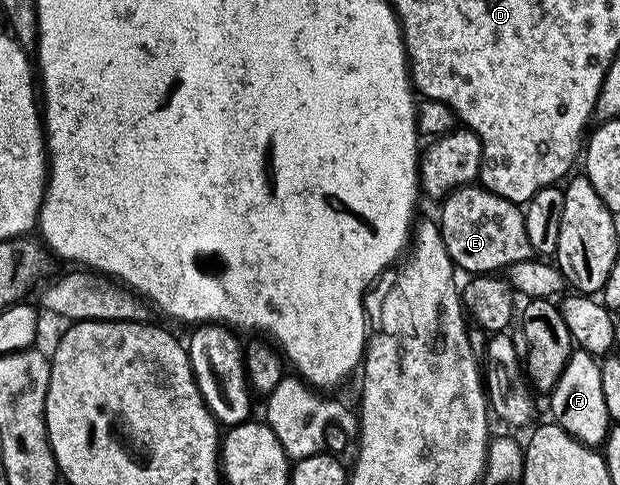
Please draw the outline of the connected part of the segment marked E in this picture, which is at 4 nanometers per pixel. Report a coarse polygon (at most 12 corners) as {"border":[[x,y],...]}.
{"border":[[481,185],[441,200],[444,249],[470,277],[535,254],[519,204]]}

